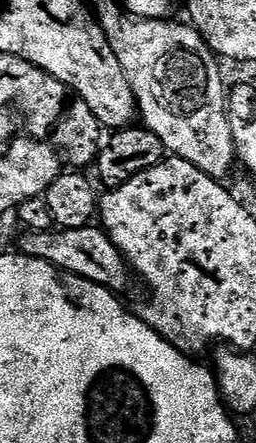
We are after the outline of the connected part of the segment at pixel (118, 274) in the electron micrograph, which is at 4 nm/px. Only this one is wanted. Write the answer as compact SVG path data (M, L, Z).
M89 226L80 229L51 230L48 232L23 233L16 242L17 248L23 255L46 260L63 273L79 276L93 284L102 285L111 293L122 294L130 284L131 271L128 262L115 244L110 240L105 229Z

